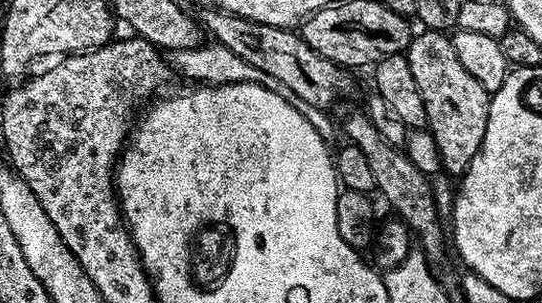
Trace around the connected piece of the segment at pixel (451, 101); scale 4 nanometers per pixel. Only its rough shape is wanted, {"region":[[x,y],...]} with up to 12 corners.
{"region":[[445,32],[404,55],[443,170],[461,175],[482,146],[492,94]]}

